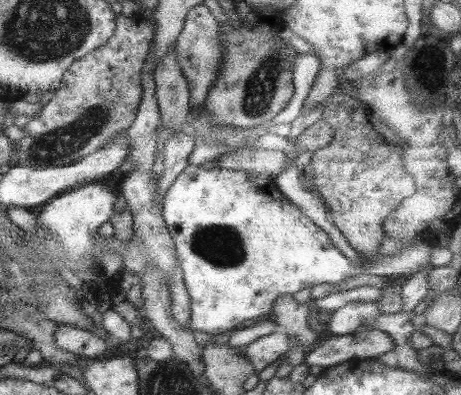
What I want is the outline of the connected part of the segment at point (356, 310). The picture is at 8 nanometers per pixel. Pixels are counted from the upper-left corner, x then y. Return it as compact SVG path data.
M348 302L344 306L331 313L328 322L324 325L326 329L336 336L350 335L360 326L362 320L380 316L374 302Z

